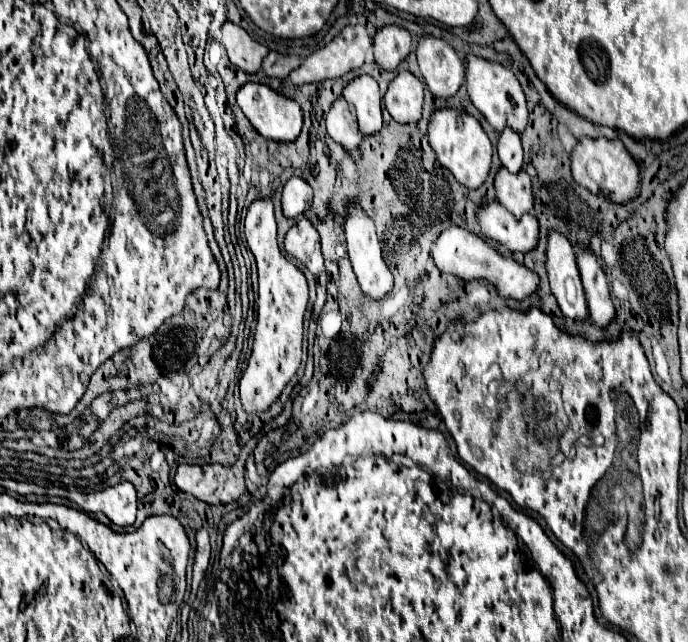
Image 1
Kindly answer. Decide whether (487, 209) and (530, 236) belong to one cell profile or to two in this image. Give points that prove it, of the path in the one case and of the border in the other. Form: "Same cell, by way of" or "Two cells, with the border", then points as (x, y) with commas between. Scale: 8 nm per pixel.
Same cell, by way of (506, 236), (530, 240)

